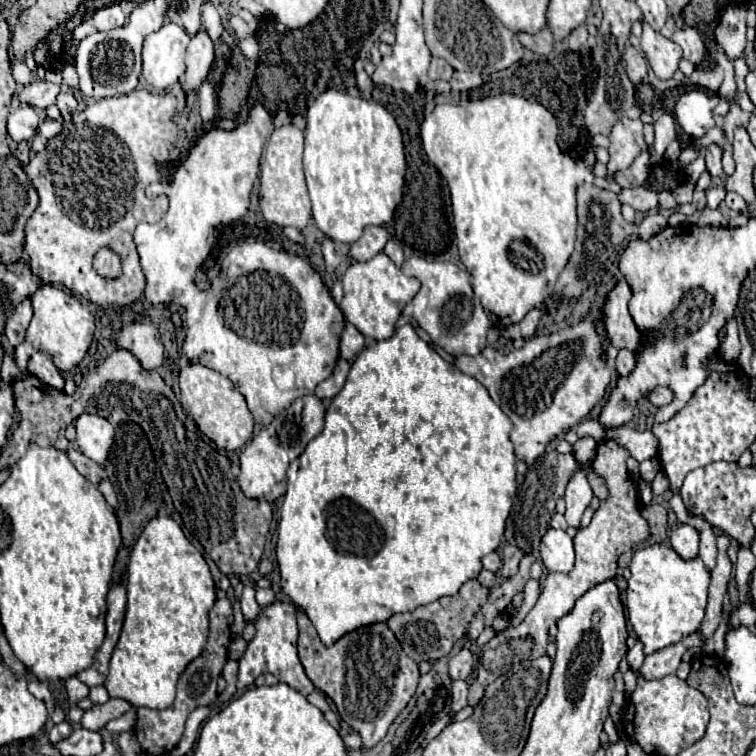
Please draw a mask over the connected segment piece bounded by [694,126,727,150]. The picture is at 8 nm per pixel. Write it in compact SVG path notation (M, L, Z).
M715 126L711 128L701 139L694 141L697 150L711 143L720 144L721 148L727 143L726 135L721 127Z

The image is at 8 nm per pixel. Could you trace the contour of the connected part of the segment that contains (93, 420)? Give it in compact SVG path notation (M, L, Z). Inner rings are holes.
M79 415L75 421L77 439L75 445L93 461L105 463L109 449L113 445L115 429L113 425L99 415Z

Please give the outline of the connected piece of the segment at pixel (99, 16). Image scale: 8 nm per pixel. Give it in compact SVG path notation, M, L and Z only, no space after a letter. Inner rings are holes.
M111 5L111 7L103 7L95 13L93 21L95 21L95 29L97 31L109 31L109 29L115 29L115 27L121 27L125 25L125 13L121 11L119 5Z

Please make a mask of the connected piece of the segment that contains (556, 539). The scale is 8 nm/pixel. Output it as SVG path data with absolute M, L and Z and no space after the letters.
M549 529L543 539L541 539L541 561L549 571L559 571L559 573L569 573L575 563L575 553L573 553L573 541L563 529Z

